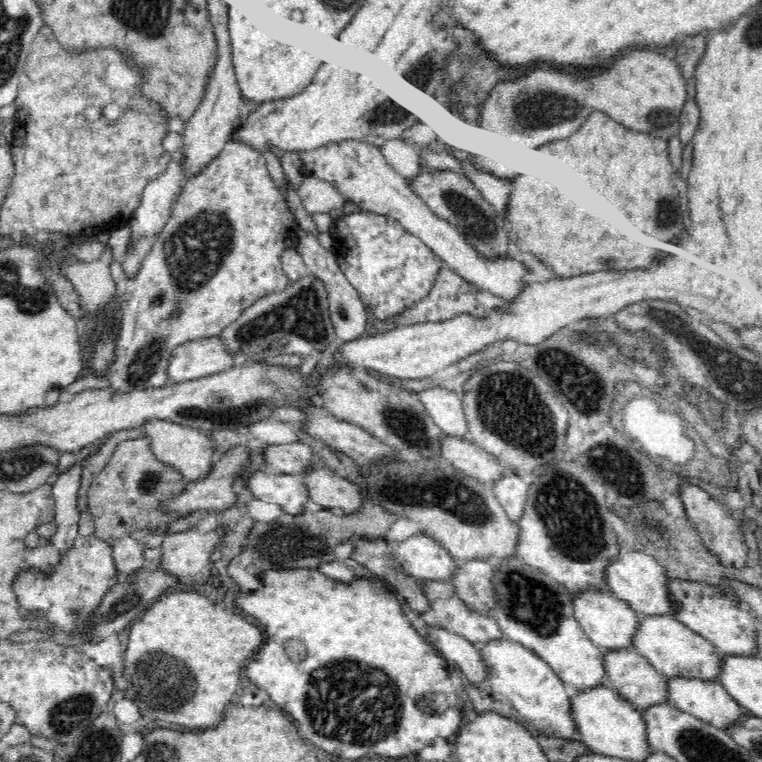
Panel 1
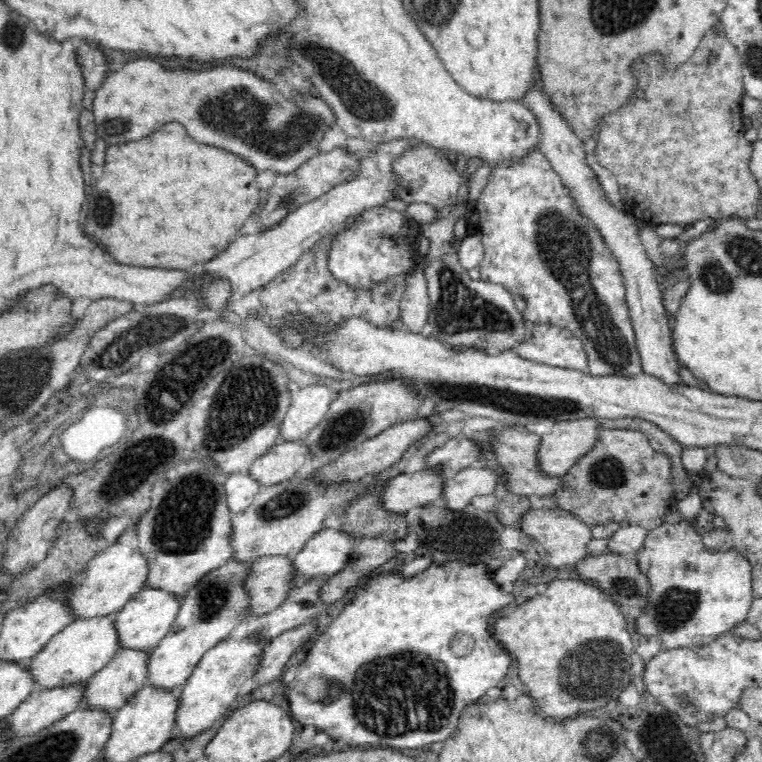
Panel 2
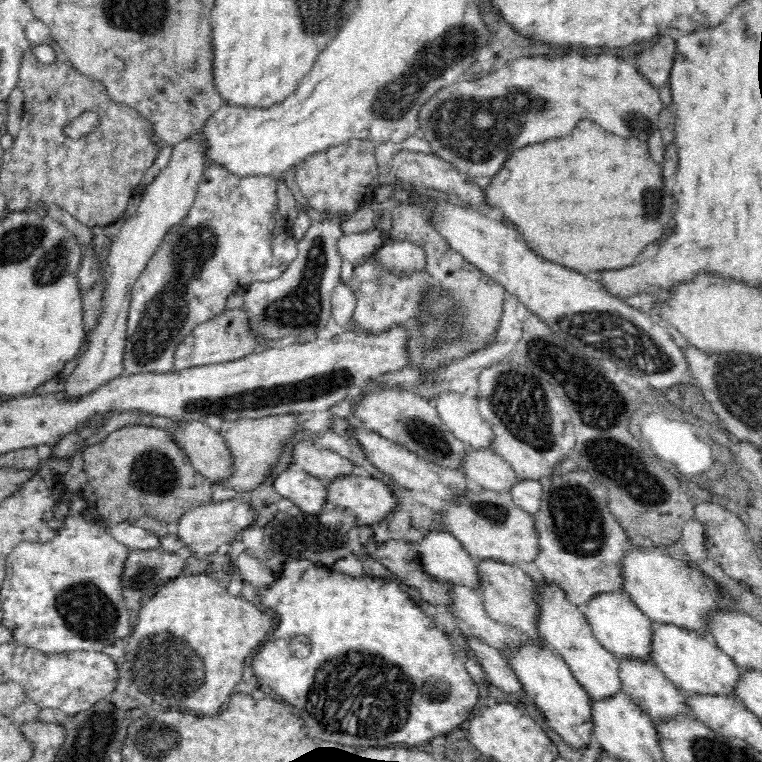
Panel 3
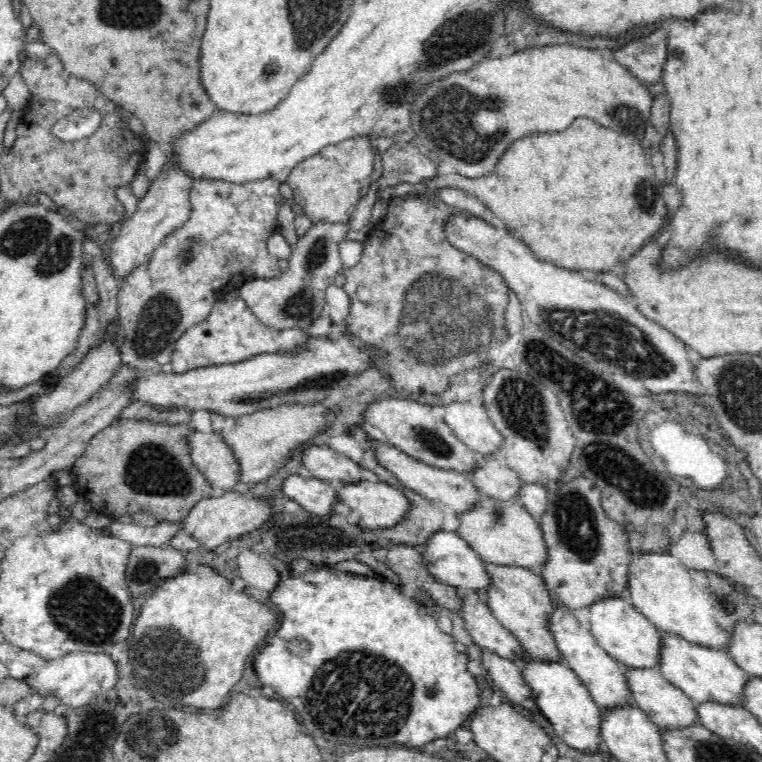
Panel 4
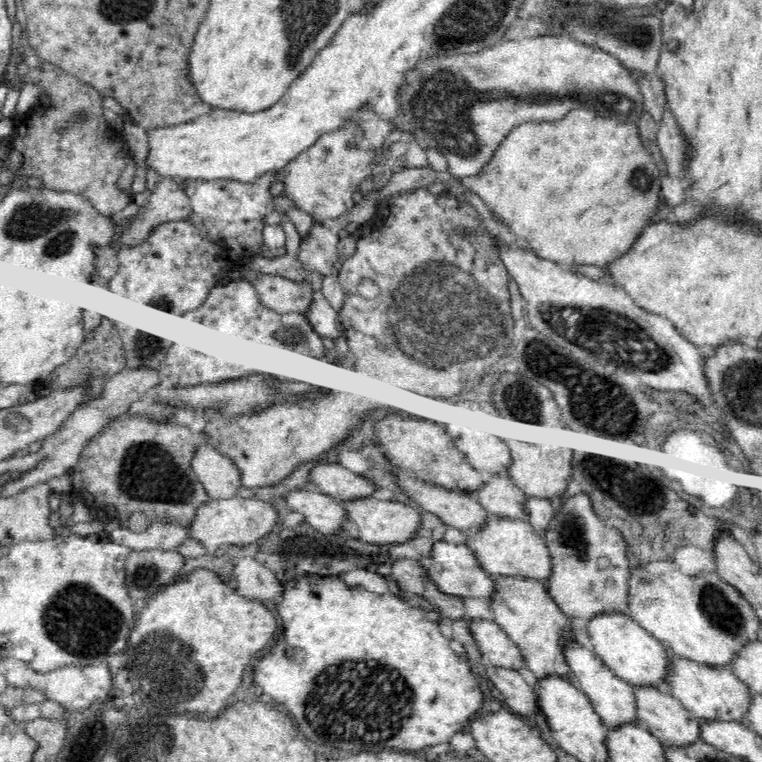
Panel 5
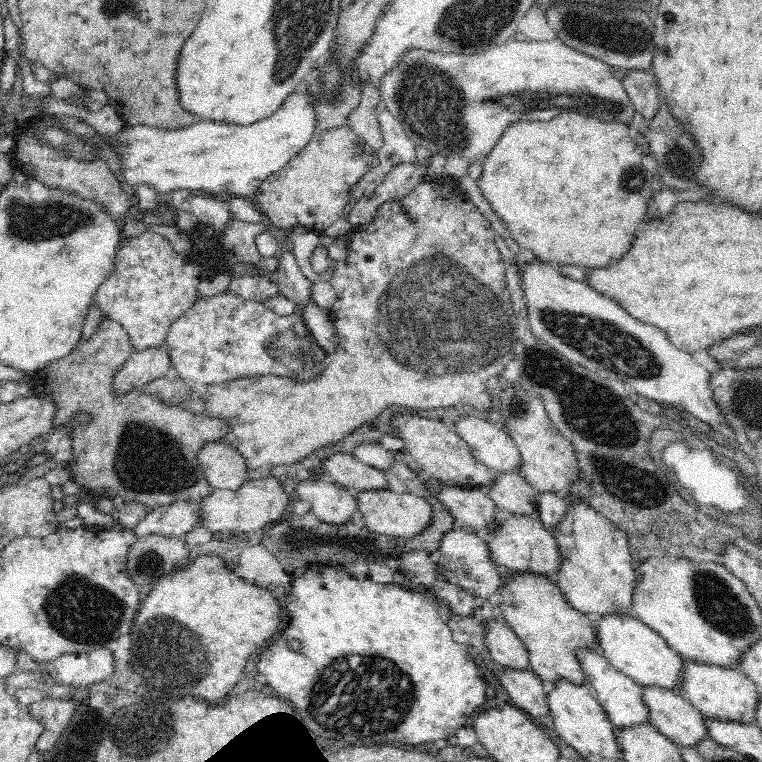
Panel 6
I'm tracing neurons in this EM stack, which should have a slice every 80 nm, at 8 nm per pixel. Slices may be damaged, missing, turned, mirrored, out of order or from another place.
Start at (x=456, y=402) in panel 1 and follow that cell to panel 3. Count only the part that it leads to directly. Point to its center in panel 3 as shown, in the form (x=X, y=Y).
(x=463, y=417)

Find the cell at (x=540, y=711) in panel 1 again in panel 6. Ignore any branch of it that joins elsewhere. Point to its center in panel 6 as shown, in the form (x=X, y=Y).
(x=579, y=719)

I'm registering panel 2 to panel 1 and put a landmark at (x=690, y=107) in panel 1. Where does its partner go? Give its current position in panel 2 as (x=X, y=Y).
(x=79, y=119)

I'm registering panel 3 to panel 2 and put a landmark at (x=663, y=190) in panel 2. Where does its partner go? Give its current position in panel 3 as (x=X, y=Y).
(x=98, y=190)

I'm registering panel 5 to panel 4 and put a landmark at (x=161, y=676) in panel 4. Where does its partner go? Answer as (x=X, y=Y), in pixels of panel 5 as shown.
(x=158, y=687)

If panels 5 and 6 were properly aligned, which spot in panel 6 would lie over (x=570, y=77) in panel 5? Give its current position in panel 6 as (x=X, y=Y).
(x=568, y=84)

